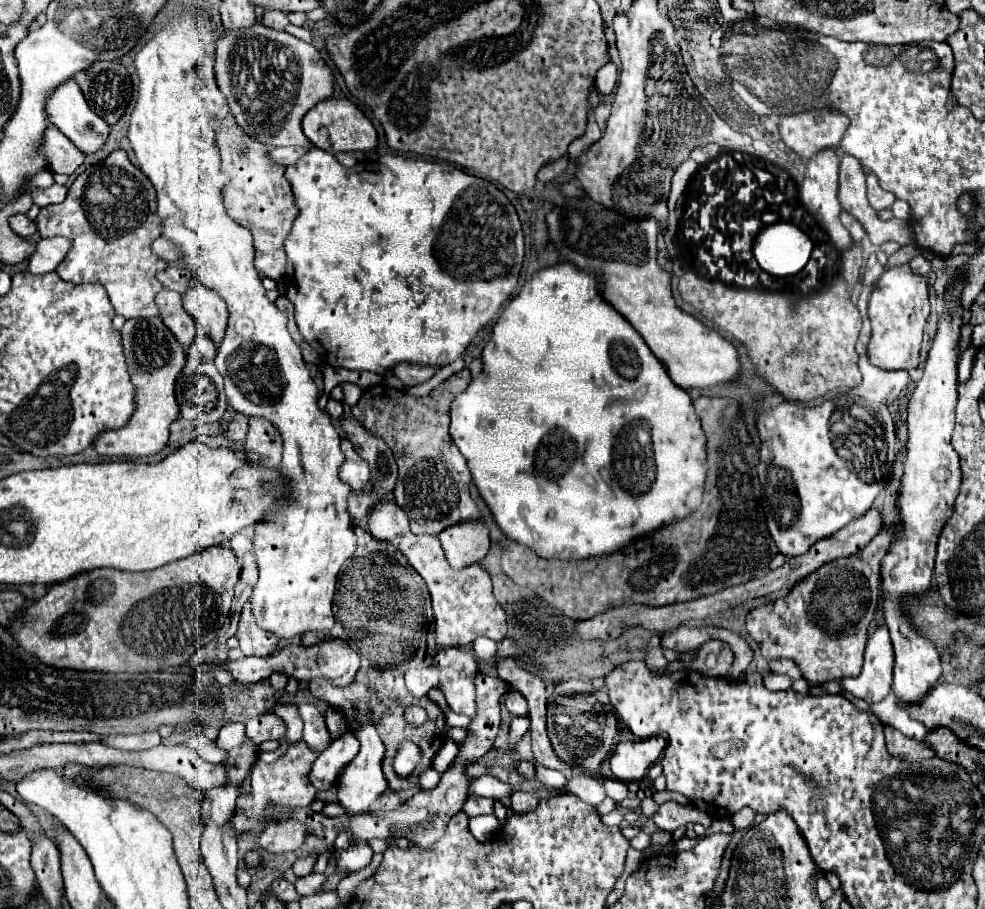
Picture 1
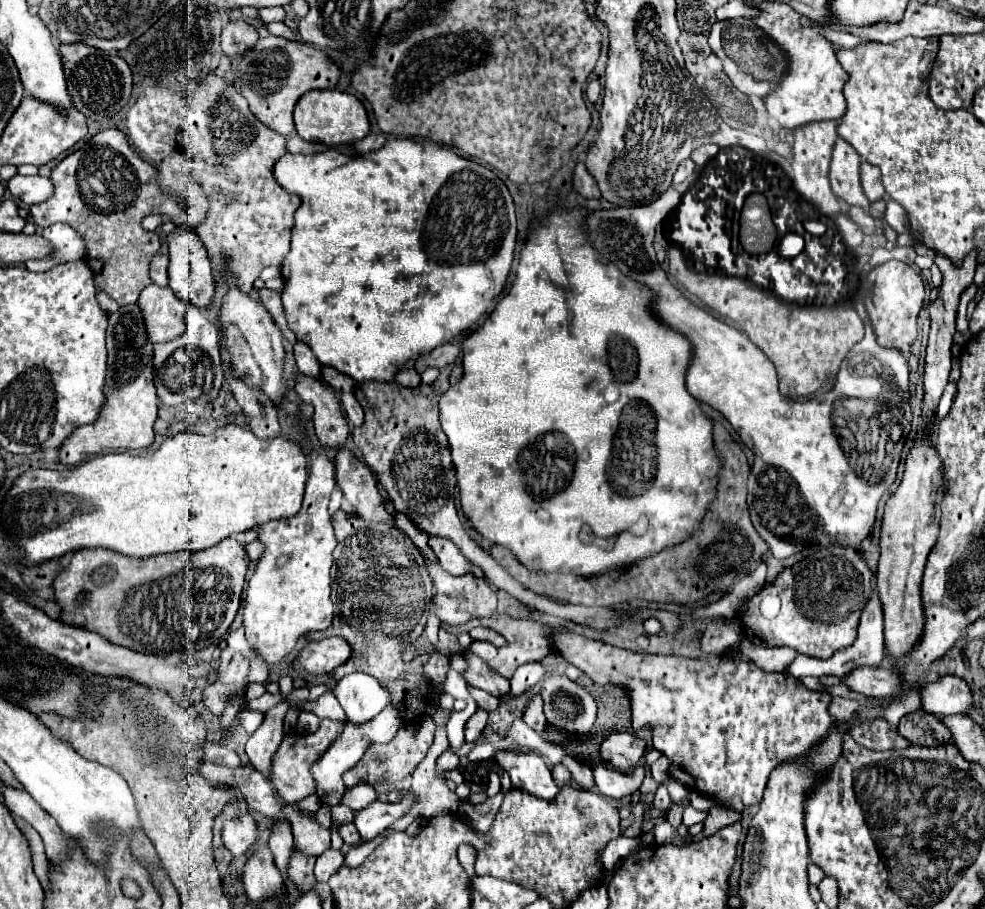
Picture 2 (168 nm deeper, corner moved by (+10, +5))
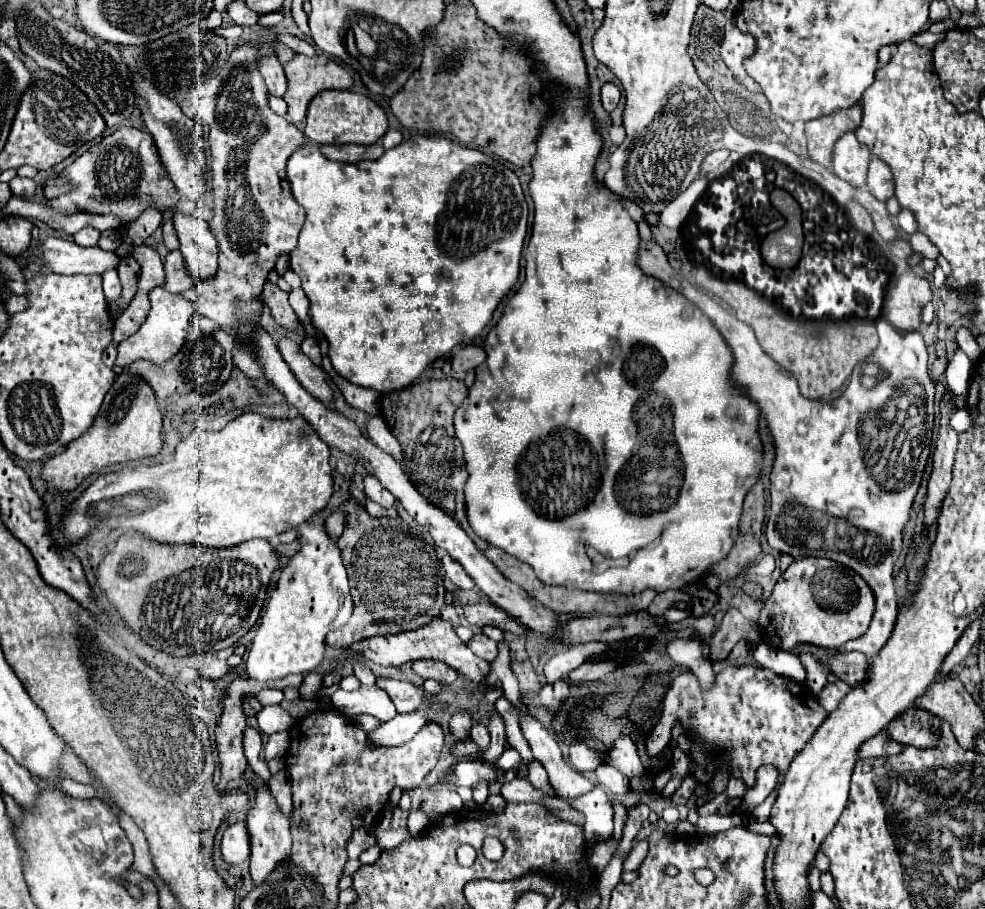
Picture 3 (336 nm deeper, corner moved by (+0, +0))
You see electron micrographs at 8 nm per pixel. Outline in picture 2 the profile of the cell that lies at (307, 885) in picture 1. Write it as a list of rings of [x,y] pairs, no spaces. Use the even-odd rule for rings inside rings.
[[[329,848],[317,858],[317,864],[315,864],[317,882],[327,882],[341,866],[343,866],[343,852]]]

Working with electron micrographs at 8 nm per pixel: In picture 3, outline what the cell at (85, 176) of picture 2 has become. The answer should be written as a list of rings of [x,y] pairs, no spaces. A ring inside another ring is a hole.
[[[119,127],[109,137],[103,137],[89,151],[79,155],[71,165],[67,165],[59,175],[63,175],[71,189],[65,195],[47,199],[47,205],[59,213],[97,213],[97,215],[117,215],[121,219],[121,229],[135,221],[145,209],[157,209],[161,213],[177,207],[181,195],[171,181],[169,173],[163,169],[161,157],[147,131],[135,127]]]

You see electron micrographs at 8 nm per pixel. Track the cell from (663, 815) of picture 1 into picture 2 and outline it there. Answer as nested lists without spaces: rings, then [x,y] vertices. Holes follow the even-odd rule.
[[[661,784],[659,788],[657,788],[657,792],[655,792],[655,802],[653,802],[653,808],[663,808],[663,810],[667,810],[667,808],[671,808],[671,798],[669,798],[669,792],[667,792],[667,788]]]

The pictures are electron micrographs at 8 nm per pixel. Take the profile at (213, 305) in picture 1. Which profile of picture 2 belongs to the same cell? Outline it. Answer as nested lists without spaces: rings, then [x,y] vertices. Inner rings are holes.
[[[185,224],[177,226],[175,232],[167,236],[167,246],[169,246],[169,258],[171,258],[171,262],[169,262],[169,286],[187,304],[197,306],[197,308],[207,308],[213,300],[215,278],[211,274],[209,256],[207,256],[207,250],[205,250],[199,234],[189,232],[189,228],[185,228]]]

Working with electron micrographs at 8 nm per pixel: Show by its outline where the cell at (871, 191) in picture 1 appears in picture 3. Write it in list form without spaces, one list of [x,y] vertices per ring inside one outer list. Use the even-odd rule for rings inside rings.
[[[873,157],[871,163],[869,163],[867,189],[879,201],[887,201],[887,199],[893,197],[893,175],[891,175],[891,169],[889,169],[887,163],[879,161],[877,157]]]

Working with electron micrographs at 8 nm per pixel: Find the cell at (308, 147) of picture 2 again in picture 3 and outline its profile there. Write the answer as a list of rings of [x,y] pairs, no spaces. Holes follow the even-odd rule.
[[[321,145],[321,153],[331,161],[343,161],[343,163],[357,163],[365,159],[377,159],[383,155],[381,145]]]

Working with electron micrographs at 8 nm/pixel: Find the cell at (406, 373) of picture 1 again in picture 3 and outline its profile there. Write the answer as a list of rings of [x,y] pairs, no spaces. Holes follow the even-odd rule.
[[[467,345],[461,347],[459,353],[451,355],[451,369],[453,371],[469,371],[475,369],[477,365],[481,365],[485,361],[485,351],[483,347],[475,347],[475,345]]]

